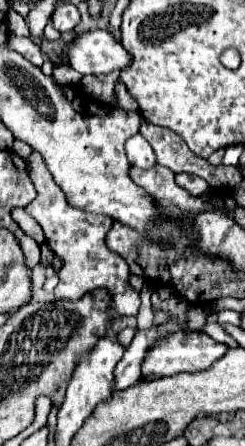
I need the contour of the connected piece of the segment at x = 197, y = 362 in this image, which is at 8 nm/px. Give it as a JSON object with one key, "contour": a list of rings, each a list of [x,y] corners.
{"contour":[[[175,331],[167,339],[159,341],[159,345],[155,345],[151,349],[151,353],[147,353],[147,357],[143,361],[143,369],[141,369],[141,379],[151,381],[155,377],[169,377],[169,375],[177,375],[177,373],[183,373],[183,371],[205,371],[215,361],[219,361],[227,351],[229,351],[229,345],[217,343],[207,333]]]}

